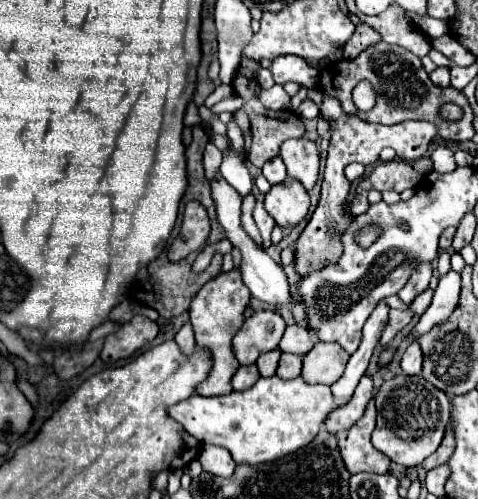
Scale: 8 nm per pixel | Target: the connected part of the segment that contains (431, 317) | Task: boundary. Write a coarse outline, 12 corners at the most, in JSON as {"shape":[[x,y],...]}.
{"shape":[[461,275],[439,277],[433,301],[411,329],[417,339],[431,325],[439,325],[459,301]]}

